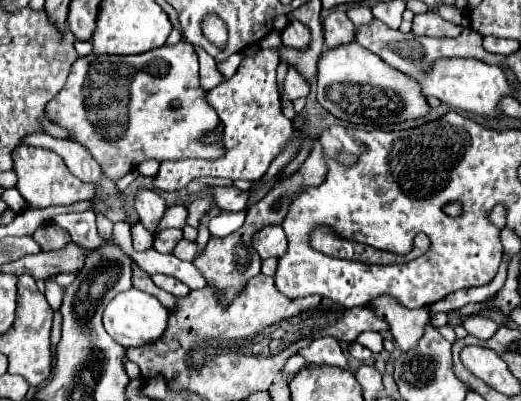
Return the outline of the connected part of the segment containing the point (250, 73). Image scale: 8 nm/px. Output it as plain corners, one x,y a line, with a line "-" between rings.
260,50
252,58
244,58
236,74
212,88
206,94
206,102
218,112
226,128
226,150
228,154
220,160
176,160
160,164
154,186
158,190
176,192
198,176
216,176
228,180
260,180
270,162
280,152
280,139
290,139
294,133
293,121
282,114
280,94
276,88
276,66
278,54
272,50

